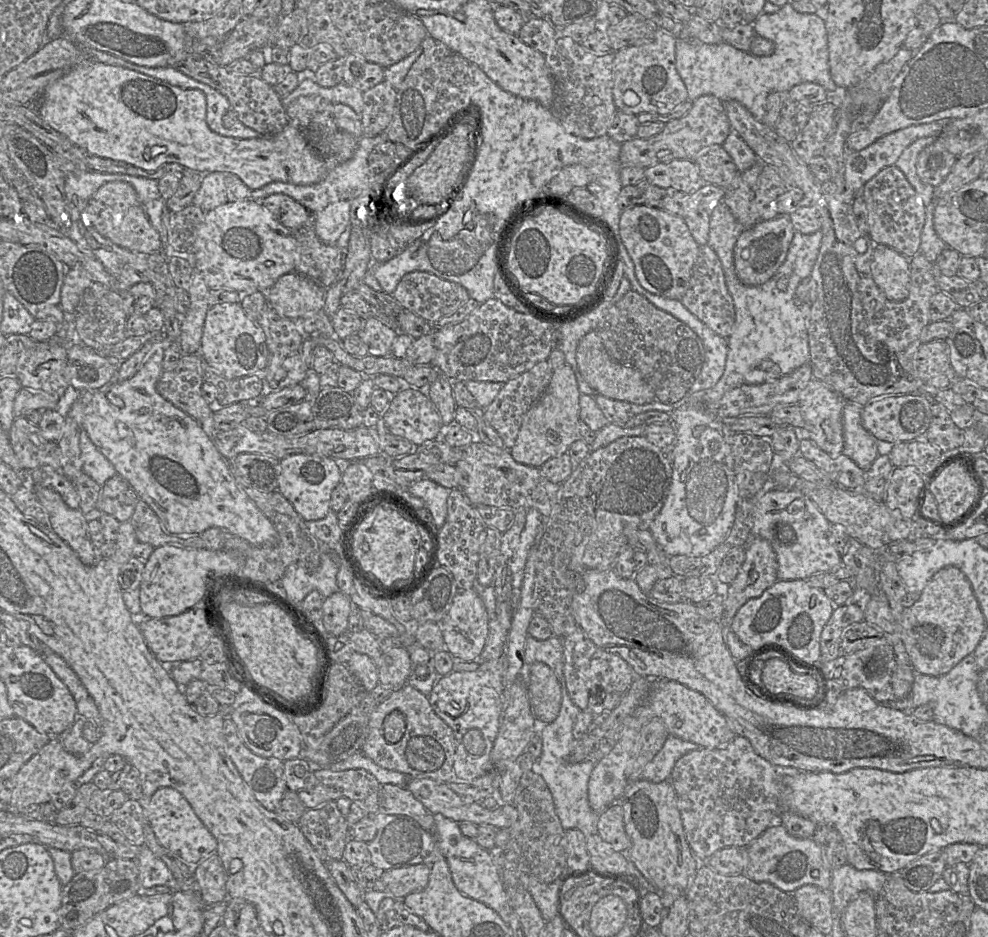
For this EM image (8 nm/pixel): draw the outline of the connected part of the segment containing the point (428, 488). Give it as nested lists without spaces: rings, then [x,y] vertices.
[[[424,478],[409,487],[408,492],[422,499],[430,511],[433,528],[439,533],[447,516],[447,500],[452,489],[441,486],[434,481]]]

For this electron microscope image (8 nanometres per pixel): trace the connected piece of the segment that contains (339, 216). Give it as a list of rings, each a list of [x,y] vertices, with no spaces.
[[[343,200],[332,203],[314,214],[314,229],[317,236],[328,245],[337,245],[346,250],[352,202]]]

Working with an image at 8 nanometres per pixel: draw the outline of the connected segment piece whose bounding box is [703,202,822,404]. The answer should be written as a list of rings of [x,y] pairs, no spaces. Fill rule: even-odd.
[[[720,202],[710,213],[707,245],[715,251],[722,264],[726,285],[734,302],[735,322],[732,333],[727,338],[728,355],[724,374],[714,387],[705,390],[703,404],[716,402],[726,392],[741,385],[761,384],[778,380],[804,364],[809,363],[810,352],[807,327],[811,304],[802,301],[802,304],[797,306],[794,298],[798,285],[804,279],[810,278],[811,271],[818,256],[822,234],[820,231],[812,234],[795,232],[786,259],[776,274],[760,286],[749,286],[743,284],[738,278],[735,272],[733,256],[736,241],[744,230],[745,228],[735,219],[728,206],[723,202]]]

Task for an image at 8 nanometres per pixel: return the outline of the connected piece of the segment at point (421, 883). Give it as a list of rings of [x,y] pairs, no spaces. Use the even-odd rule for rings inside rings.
[[[419,863],[386,870],[381,879],[394,899],[403,899],[411,893],[423,891],[428,885],[429,878],[430,867],[425,863]]]

